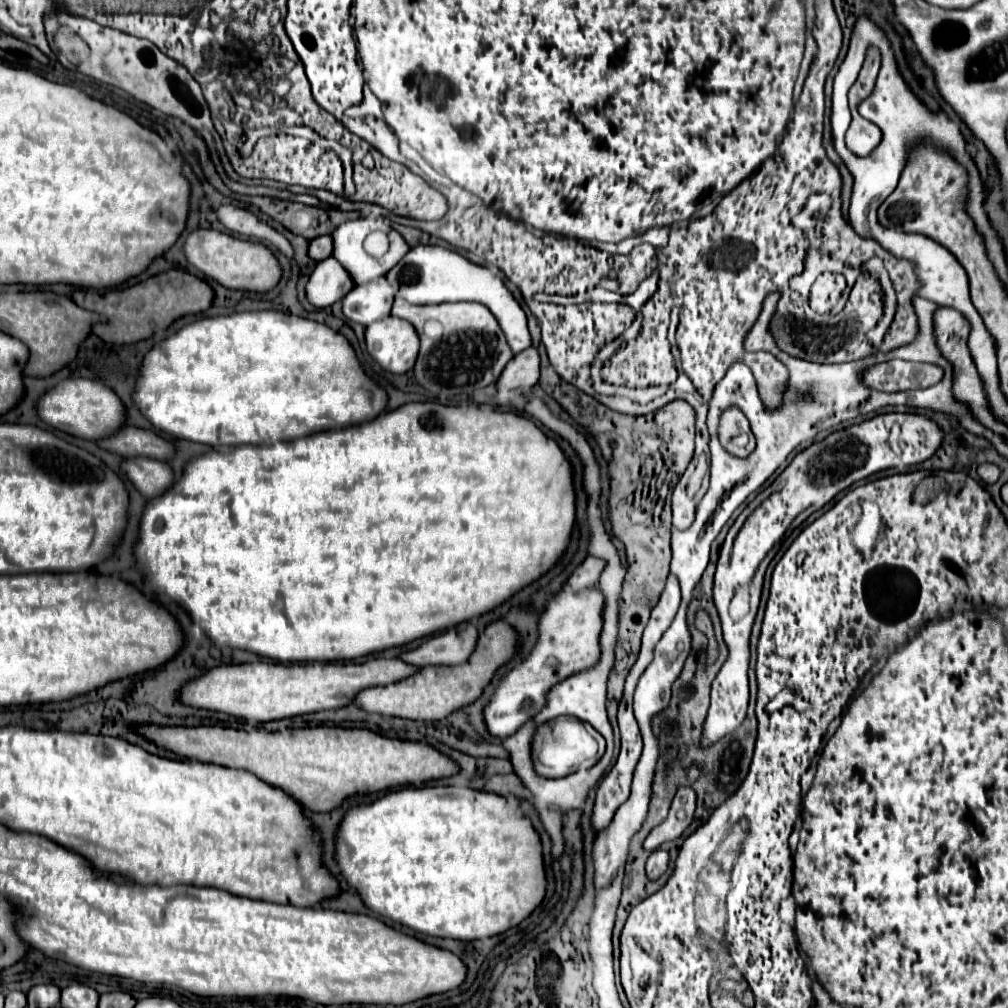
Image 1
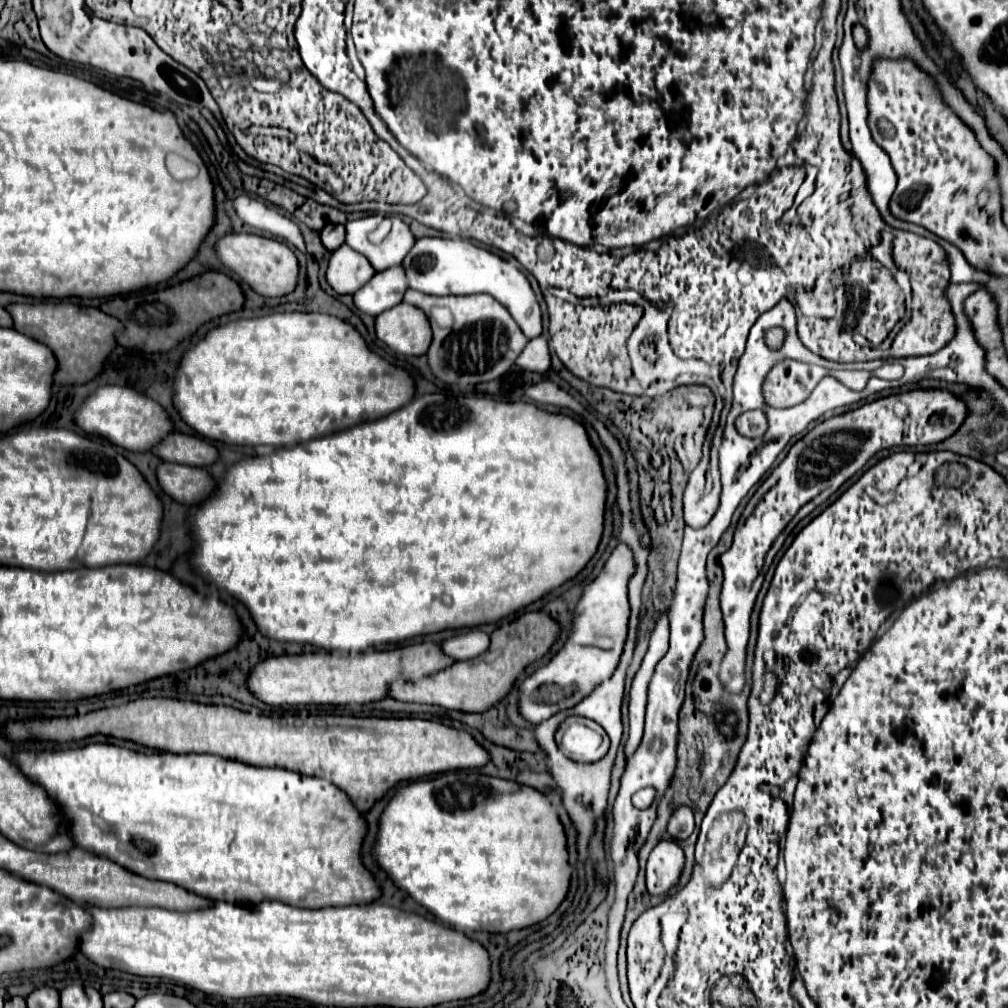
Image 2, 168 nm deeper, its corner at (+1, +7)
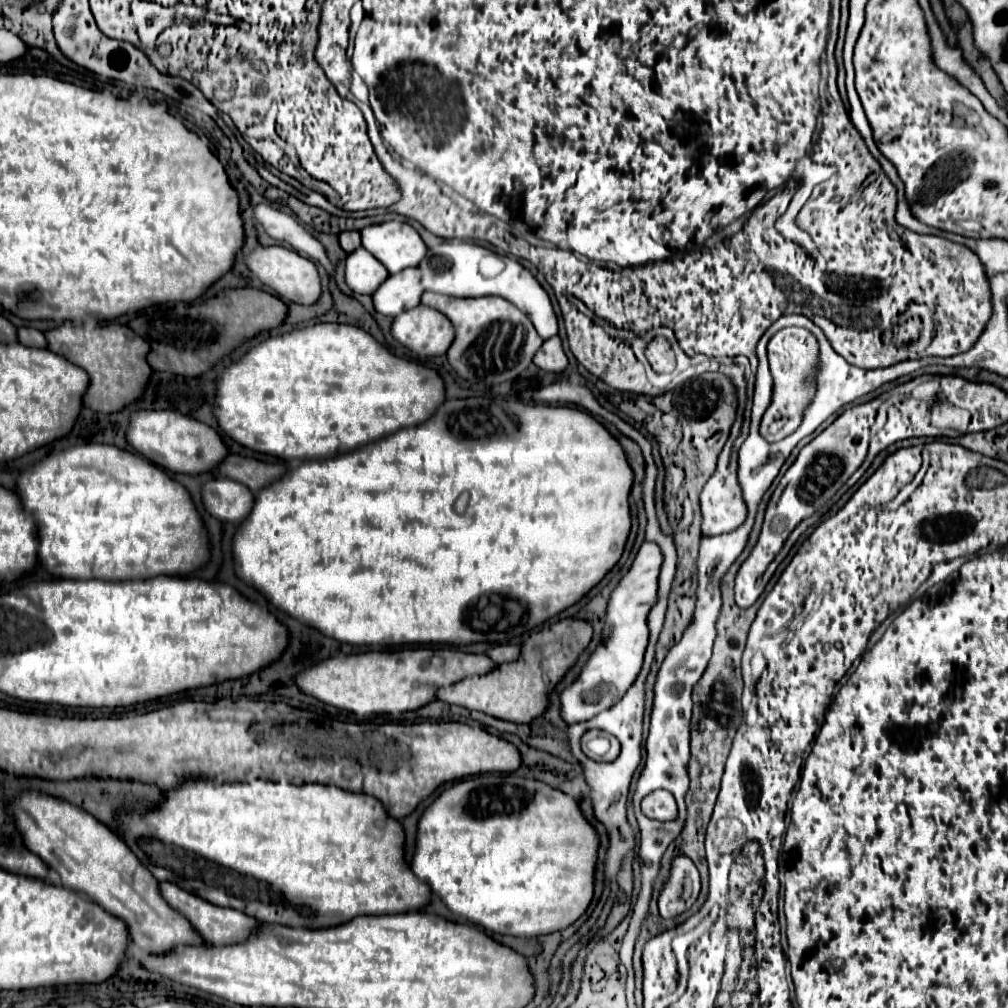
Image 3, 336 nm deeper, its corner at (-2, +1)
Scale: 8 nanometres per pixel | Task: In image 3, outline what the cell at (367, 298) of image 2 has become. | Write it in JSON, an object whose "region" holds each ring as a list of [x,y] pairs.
{"region":[[[417,267],[403,269],[401,273],[391,275],[375,293],[373,305],[379,313],[397,317],[407,307],[413,309],[421,303],[423,287],[421,287],[421,271]]]}

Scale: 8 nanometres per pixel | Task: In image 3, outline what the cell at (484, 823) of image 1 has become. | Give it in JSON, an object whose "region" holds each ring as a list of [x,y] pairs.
{"region":[[[489,773],[447,787],[423,813],[411,867],[455,915],[491,933],[537,937],[569,927],[587,911],[595,887],[597,849],[599,833],[585,819],[575,797],[537,779]]]}

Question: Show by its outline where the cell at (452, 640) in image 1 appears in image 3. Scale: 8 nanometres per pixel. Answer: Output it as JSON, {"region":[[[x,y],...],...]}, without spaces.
{"region":[[[495,645],[487,651],[487,655],[495,661],[495,663],[513,663],[519,659],[521,647],[519,645]]]}

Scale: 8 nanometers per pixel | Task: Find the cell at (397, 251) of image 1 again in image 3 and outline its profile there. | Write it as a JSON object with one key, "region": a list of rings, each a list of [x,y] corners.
{"region":[[[387,221],[381,225],[371,225],[361,231],[363,247],[373,253],[391,273],[399,273],[407,267],[417,267],[423,257],[427,255],[427,245],[423,243],[421,235],[407,223],[407,227],[401,227],[401,221]]]}

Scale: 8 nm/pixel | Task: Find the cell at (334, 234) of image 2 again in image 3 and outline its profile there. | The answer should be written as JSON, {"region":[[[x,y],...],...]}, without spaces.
{"region":[[[343,231],[339,235],[339,243],[341,243],[343,251],[353,253],[357,247],[361,247],[361,233],[359,231]]]}

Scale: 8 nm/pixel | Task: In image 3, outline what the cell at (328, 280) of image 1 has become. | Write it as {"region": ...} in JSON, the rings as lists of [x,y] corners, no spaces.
{"region":[[[359,247],[347,257],[345,279],[355,293],[375,293],[377,287],[389,277],[389,271],[367,249]]]}

